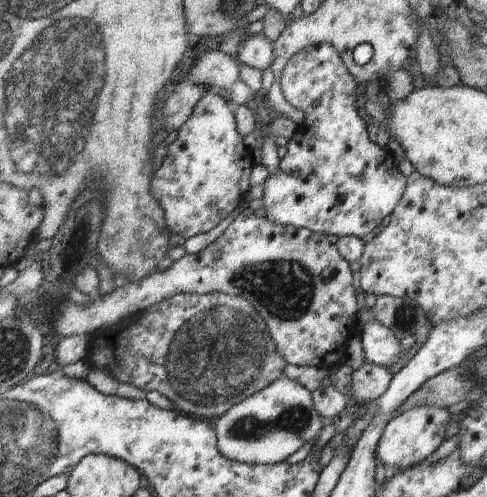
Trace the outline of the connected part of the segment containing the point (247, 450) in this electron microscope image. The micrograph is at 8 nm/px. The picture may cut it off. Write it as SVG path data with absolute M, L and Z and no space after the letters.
M281 375L275 382L254 395L234 404L213 423L217 433L217 449L227 460L245 464L266 465L285 461L305 442L317 440L323 425L313 408L311 393L297 382Z

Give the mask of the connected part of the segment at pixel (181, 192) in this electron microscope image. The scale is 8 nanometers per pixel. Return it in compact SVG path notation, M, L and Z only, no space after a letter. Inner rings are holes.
M209 88L191 111L191 118L168 146L165 164L153 180L157 200L166 212L167 228L185 239L217 226L247 190L251 154L235 130L235 118L216 90Z

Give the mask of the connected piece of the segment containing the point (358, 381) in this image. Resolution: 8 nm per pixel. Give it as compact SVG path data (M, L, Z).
M361 363L358 369L352 370L349 394L346 400L353 399L355 404L371 402L379 398L387 388L391 374L385 367L373 363Z

